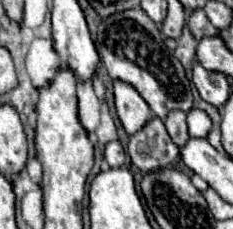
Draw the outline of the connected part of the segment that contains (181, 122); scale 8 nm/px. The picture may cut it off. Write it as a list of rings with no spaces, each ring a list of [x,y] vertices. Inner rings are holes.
[[[178,110],[170,112],[168,118],[164,120],[164,124],[166,124],[166,130],[168,130],[172,142],[174,142],[178,148],[182,148],[182,146],[190,140],[190,136],[188,136],[188,126],[186,126],[186,114],[184,114],[184,112],[178,112]]]

